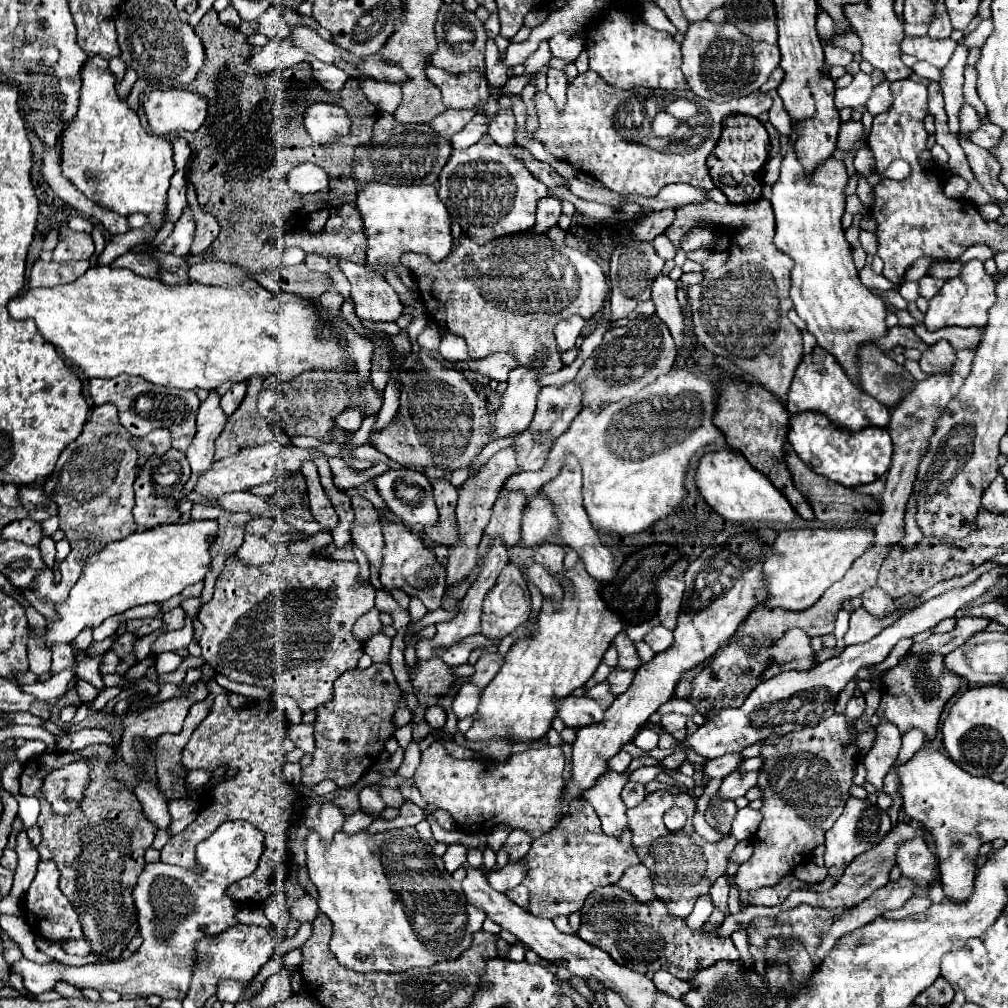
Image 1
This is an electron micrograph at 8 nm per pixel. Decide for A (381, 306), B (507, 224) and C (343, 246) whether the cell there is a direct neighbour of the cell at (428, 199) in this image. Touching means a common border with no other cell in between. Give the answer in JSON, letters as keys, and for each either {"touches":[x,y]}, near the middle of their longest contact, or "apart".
{"A":{"touches":[395,292]},"B":{"touches":[443,203]},"C":{"touches":[363,231]}}

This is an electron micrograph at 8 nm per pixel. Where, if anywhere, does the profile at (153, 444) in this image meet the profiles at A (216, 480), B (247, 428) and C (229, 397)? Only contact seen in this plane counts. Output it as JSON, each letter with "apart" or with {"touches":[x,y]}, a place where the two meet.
{"A":"apart","B":"apart","C":"apart"}

